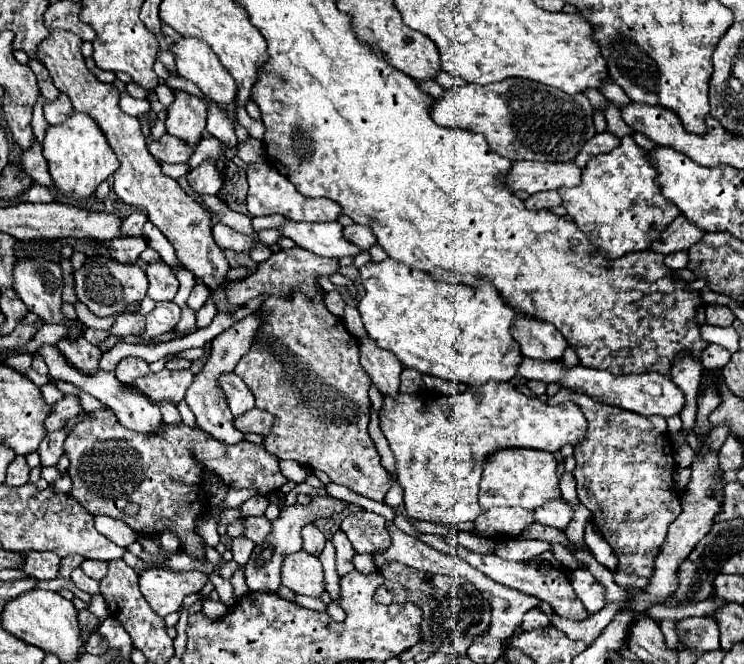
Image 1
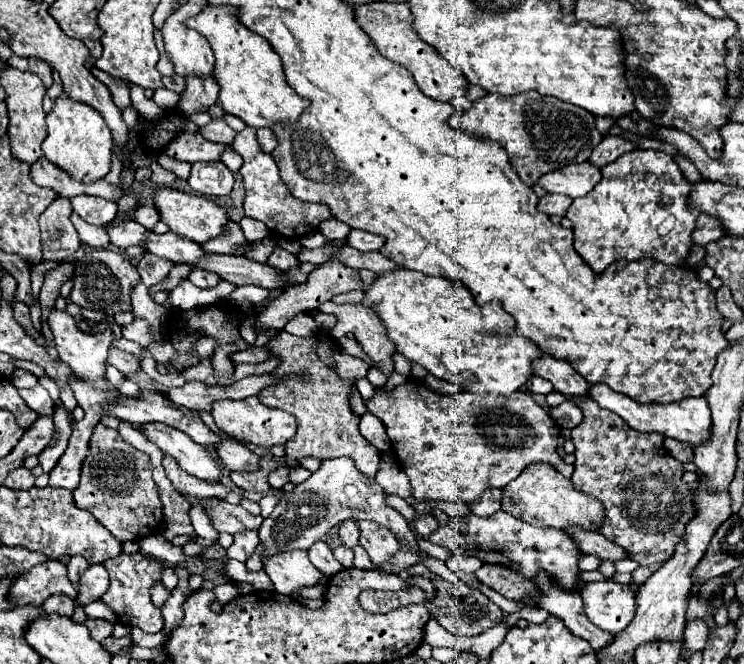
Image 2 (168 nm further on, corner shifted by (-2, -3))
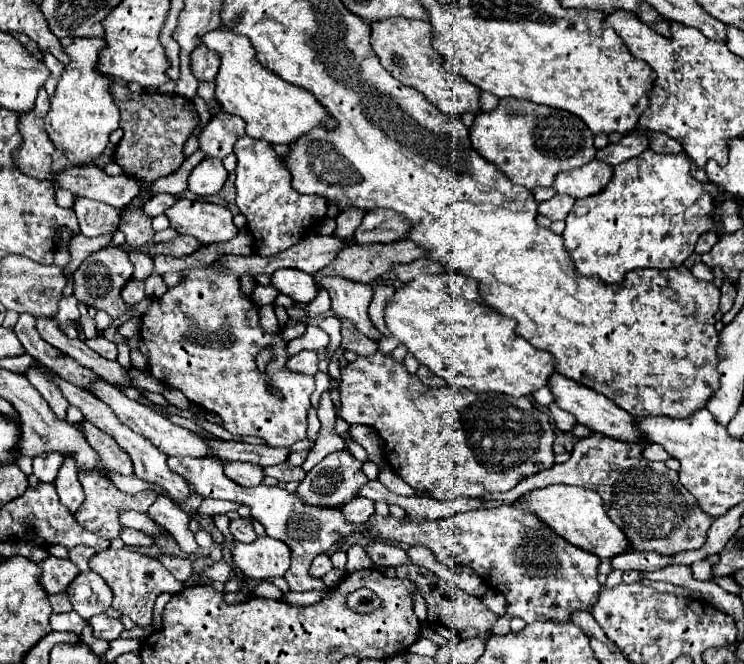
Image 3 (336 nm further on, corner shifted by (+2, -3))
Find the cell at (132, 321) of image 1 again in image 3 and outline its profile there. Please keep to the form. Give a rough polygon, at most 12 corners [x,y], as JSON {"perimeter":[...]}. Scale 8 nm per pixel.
{"perimeter":[[128,280],[122,298],[128,304],[142,302],[144,282]]}

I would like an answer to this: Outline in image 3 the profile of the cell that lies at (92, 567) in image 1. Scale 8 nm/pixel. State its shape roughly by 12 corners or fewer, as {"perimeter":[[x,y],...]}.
{"perimeter":[[96,572],[68,586],[72,608],[84,620],[106,612],[112,590]]}

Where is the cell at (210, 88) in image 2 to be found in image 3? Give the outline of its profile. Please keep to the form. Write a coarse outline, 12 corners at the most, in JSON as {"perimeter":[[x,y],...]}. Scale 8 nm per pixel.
{"perimeter":[[208,48],[192,54],[192,74],[198,82],[214,82],[218,60]]}

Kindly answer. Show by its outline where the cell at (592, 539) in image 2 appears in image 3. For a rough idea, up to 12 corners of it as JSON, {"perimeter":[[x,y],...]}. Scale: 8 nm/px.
{"perimeter":[[622,552],[616,570],[660,570],[670,564],[656,552]]}

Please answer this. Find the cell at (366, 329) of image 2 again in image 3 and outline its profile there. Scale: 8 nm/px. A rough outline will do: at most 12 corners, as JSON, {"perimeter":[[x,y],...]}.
{"perimeter":[[320,280],[332,312],[350,320],[364,336],[380,342],[372,324],[370,284]]}

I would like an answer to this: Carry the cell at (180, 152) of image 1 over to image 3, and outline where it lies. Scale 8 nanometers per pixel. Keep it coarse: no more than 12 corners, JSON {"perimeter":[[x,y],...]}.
{"perimeter":[[218,112],[200,132],[204,158],[224,158],[244,120]]}

